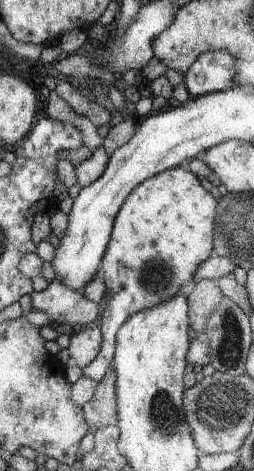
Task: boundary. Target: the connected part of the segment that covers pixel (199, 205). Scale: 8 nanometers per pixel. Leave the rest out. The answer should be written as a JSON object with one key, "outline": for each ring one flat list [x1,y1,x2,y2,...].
{"outline":[[183,165,147,179,126,198,113,223,112,238,102,259,107,290,96,323,101,331,102,347,96,359,82,369,84,377,94,381,105,377,116,357,118,330,132,315,172,299,193,284,198,265,214,253,217,209,212,193]]}

